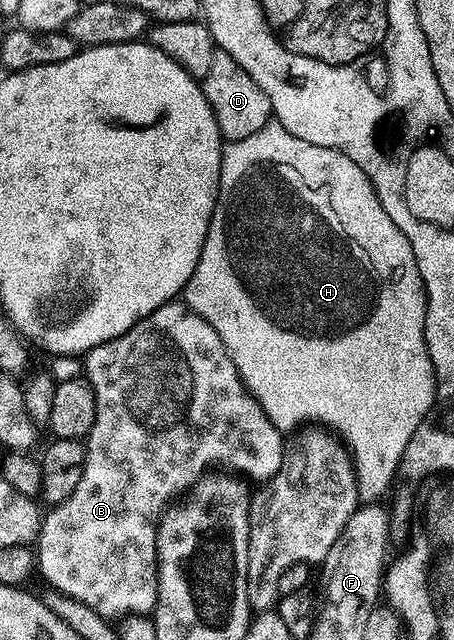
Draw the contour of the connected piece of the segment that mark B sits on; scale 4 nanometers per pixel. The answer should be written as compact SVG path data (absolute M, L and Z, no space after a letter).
M181 300L163 304L158 310L151 312L143 320L139 320L123 336L112 338L109 342L99 344L94 350L88 351L83 358L83 374L95 394L95 420L85 442L83 476L79 476L79 484L75 484L75 492L71 492L67 500L56 503L50 509L53 511L50 514L48 511L42 517L41 530L37 533L35 543L35 566L39 574L50 582L49 586L54 591L90 606L103 619L145 616L157 605L157 524L161 521L161 514L165 511L165 507L170 505L171 499L188 491L189 487L194 486L202 478L207 468L216 467L213 466L216 462L221 465L218 467L238 472L249 480L252 478L272 479L281 467L281 459L287 453L286 447L284 445L281 447L283 434L275 428L275 424L271 424L267 412L263 412L261 405L245 387L231 356L225 351L219 332L215 332L215 328L211 328L207 320L200 318Z

